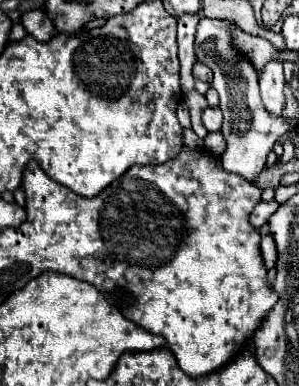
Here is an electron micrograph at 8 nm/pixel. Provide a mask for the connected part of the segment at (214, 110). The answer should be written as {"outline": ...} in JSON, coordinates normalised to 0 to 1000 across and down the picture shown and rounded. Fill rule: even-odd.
{"outline":[[[692,277],[679,288],[679,324],[692,339],[732,339],[739,334],[739,293],[732,277]]]}

